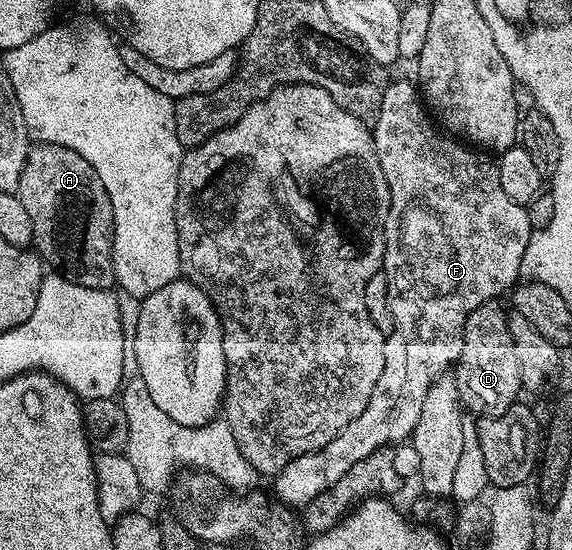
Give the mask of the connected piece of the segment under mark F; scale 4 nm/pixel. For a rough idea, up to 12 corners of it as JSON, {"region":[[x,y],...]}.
{"region":[[396,79],[372,128],[390,190],[392,331],[370,402],[276,473],[303,506],[407,441],[466,318],[534,231],[500,170]]}

